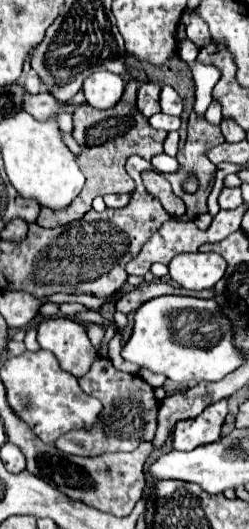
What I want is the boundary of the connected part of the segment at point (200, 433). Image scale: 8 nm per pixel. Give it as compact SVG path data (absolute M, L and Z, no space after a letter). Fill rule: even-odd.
M222 399L218 403L208 405L208 409L204 409L198 417L178 421L172 431L170 445L178 451L190 451L196 449L198 445L218 441L226 415L228 409L226 409L226 401Z

